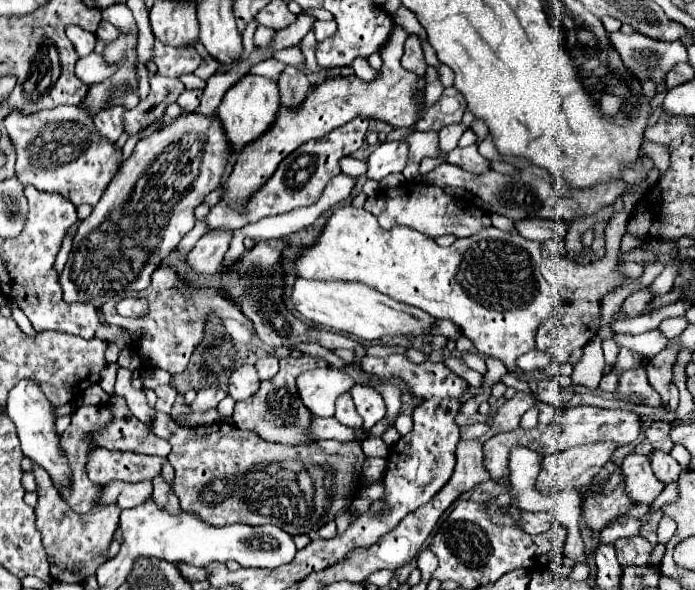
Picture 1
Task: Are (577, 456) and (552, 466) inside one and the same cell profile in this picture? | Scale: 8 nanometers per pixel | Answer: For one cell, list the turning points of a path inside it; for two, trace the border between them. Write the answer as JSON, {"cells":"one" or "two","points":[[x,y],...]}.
{"cells":"one","points":[[555,470]]}

